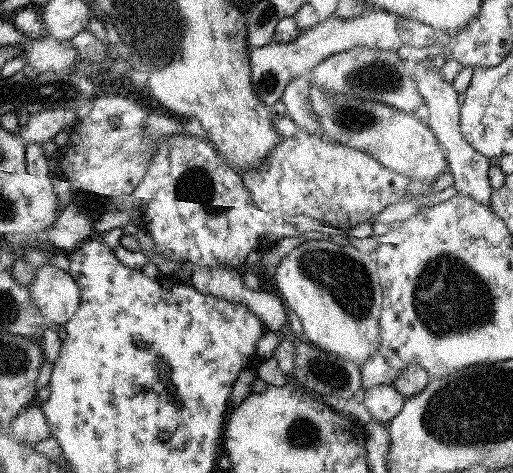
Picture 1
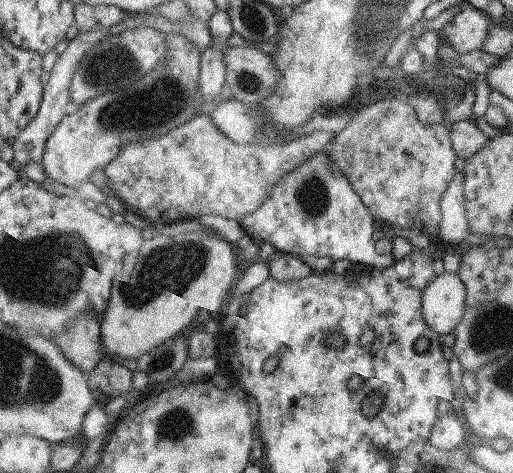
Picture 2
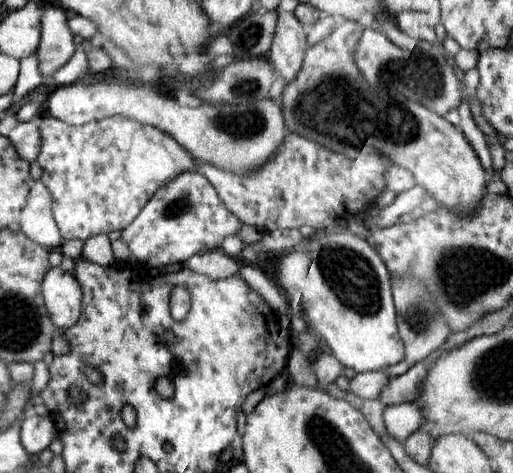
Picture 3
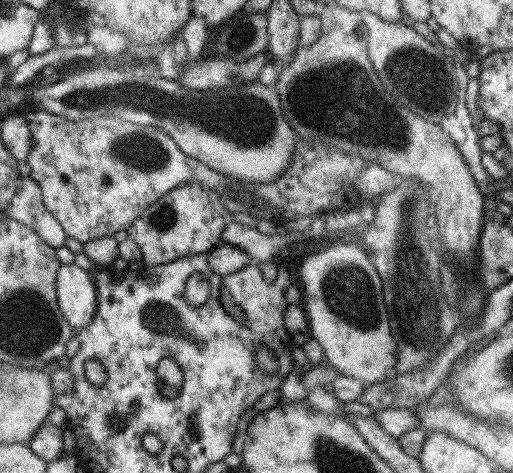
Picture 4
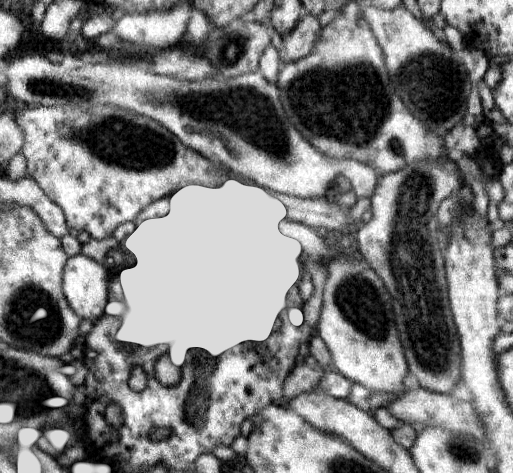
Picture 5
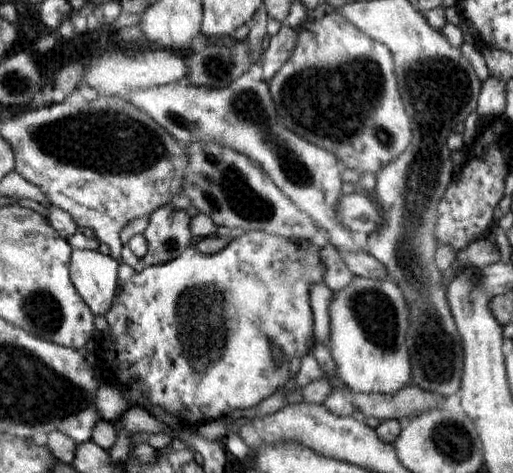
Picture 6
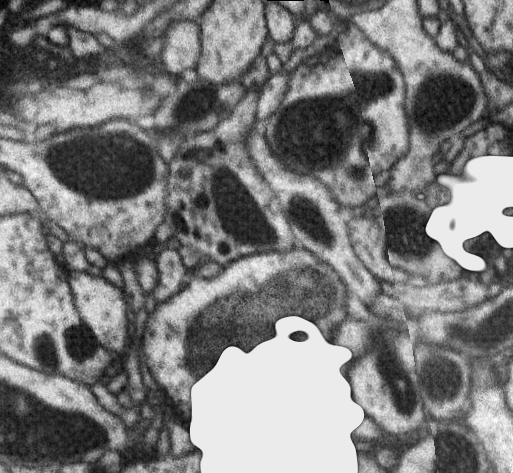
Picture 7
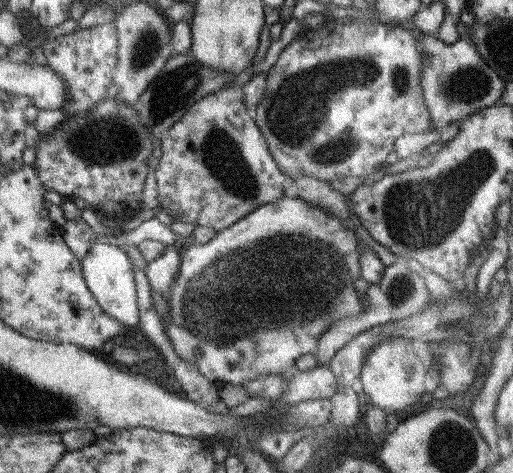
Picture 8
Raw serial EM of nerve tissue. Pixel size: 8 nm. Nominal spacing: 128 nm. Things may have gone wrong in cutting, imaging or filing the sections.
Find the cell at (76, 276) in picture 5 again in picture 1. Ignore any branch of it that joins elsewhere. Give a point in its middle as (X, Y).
(56, 293)

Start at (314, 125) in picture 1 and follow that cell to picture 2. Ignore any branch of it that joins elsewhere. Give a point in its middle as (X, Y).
(211, 72)

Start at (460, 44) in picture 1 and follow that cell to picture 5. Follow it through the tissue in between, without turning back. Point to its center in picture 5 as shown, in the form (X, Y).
(505, 4)

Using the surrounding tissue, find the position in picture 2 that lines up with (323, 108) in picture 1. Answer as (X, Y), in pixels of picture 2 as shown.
(178, 98)

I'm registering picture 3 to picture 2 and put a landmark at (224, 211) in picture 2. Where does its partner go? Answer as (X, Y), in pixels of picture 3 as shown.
(271, 217)

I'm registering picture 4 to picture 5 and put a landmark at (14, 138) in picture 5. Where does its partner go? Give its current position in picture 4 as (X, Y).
(9, 146)

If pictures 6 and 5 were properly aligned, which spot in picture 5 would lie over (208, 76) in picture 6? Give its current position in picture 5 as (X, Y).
(207, 74)

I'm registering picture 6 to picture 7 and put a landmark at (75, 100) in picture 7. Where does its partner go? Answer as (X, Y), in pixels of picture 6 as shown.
(75, 75)

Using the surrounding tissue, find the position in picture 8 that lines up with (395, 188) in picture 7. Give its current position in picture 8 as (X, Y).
(399, 173)

